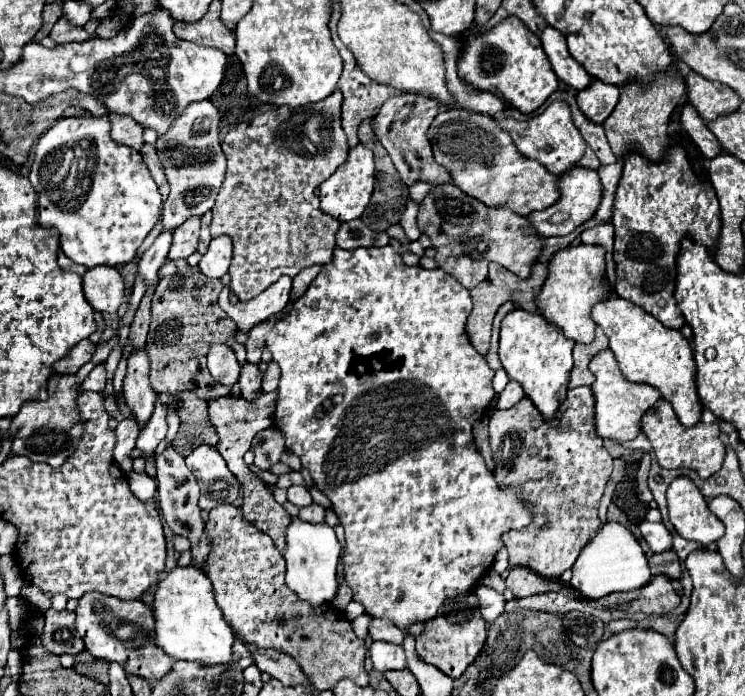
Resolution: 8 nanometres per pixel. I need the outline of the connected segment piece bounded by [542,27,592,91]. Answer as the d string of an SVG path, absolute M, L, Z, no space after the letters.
M546 27L542 33L542 45L558 79L568 83L576 91L582 91L592 83L592 77L586 75L586 69L576 63L576 59L572 59L566 47L566 37L560 31L556 31L554 27Z

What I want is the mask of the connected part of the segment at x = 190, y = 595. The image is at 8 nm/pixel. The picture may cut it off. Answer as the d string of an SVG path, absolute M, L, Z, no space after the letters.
M174 567L154 591L152 615L156 621L154 643L166 651L172 659L200 661L204 665L226 665L234 663L232 659L232 641L234 633L226 623L220 607L214 601L212 583L208 575L194 567Z

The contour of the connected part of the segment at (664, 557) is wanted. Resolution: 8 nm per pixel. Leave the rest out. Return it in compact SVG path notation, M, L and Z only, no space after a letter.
M672 549L658 553L658 555L652 555L650 557L650 569L652 569L652 575L666 575L670 579L678 579L682 573L680 559Z

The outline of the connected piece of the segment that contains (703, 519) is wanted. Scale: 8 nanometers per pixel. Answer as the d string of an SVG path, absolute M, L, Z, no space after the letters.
M678 477L668 487L668 517L676 533L702 545L716 543L724 535L724 525L710 513L706 499L686 477Z

